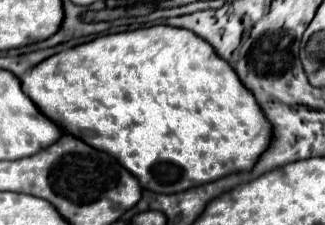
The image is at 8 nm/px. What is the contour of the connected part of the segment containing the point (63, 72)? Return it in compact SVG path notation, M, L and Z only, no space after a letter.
M164 24L150 26L150 28L138 28L132 32L100 36L100 38L94 38L80 46L68 48L60 54L54 54L50 58L42 60L40 64L36 64L32 70L28 70L22 76L22 90L26 92L28 98L32 98L32 102L38 106L38 110L44 116L48 116L50 120L54 120L60 126L60 130L64 134L70 134L70 136L86 142L88 146L94 146L94 148L110 154L130 174L134 174L138 178L142 188L162 192L162 194L174 194L178 190L188 190L190 186L200 186L202 182L214 182L214 178L222 178L222 174L232 174L234 170L250 170L250 166L254 166L254 158L258 158L258 154L262 154L262 150L266 150L266 134L270 134L270 122L266 122L262 118L262 110L258 110L254 96L246 88L242 88L234 70L230 70L230 66L226 66L226 62L222 62L222 58L218 58L214 48L204 38L198 38L194 32L164 26Z

